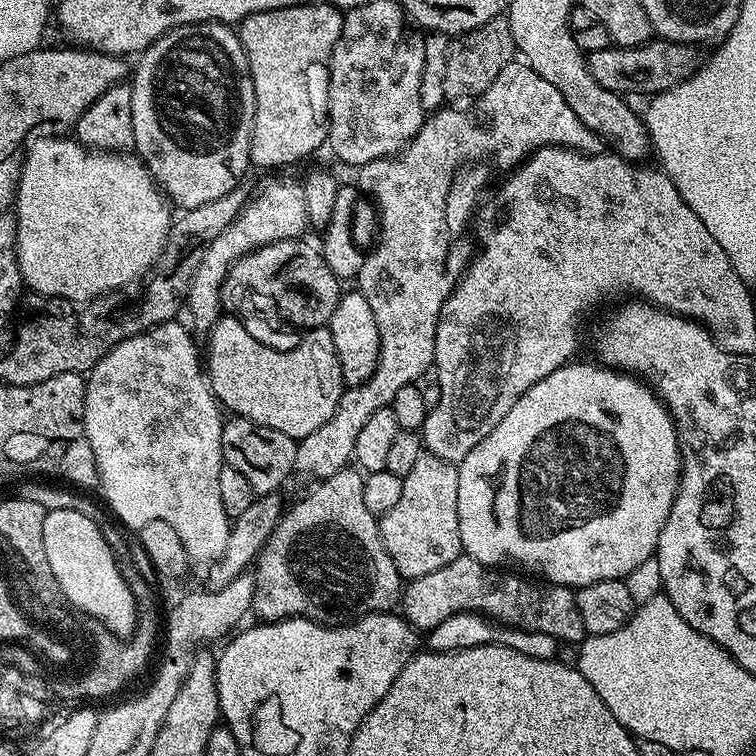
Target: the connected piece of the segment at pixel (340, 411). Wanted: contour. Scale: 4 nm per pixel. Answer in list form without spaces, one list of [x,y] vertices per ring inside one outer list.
[[[523,62],[507,64],[484,93],[465,107],[468,108],[465,112],[459,112],[456,108],[459,107],[444,106],[433,111],[399,154],[359,165],[357,172],[360,173],[354,184],[361,193],[369,192],[380,207],[380,245],[365,255],[355,283],[366,302],[370,302],[370,310],[374,310],[374,322],[378,322],[380,357],[371,378],[356,388],[345,387],[330,419],[318,426],[314,434],[306,434],[306,438],[297,443],[295,471],[304,476],[313,476],[313,481],[325,480],[338,474],[338,470],[349,467],[353,463],[354,441],[358,439],[358,430],[362,430],[363,424],[377,410],[391,406],[394,394],[398,394],[402,386],[416,384],[419,376],[427,368],[429,371],[433,367],[438,318],[458,279],[457,273],[448,272],[448,247],[463,234],[476,208],[476,195],[487,186],[488,179],[495,172],[511,173],[539,148],[571,148],[585,156],[601,155],[606,148],[604,137],[583,124],[578,114],[566,106],[566,98],[562,98],[562,94],[558,94],[546,78]]]

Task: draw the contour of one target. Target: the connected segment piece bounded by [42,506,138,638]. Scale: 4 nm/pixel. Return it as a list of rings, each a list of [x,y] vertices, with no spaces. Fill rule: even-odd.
[[[52,506],[48,508],[46,522],[42,522],[42,538],[46,542],[46,558],[50,561],[50,570],[62,590],[65,601],[85,617],[93,616],[97,625],[108,628],[119,637],[127,638],[135,632],[138,619],[136,599],[132,596],[130,586],[126,586],[122,578],[120,568],[116,565],[116,554],[106,542],[99,523],[91,520],[84,512],[79,512],[77,508]]]

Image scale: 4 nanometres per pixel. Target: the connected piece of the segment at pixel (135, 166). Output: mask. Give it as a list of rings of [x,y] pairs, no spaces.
[[[41,136],[39,140],[31,141],[24,153],[24,167],[20,170],[20,181],[16,184],[14,197],[14,219],[16,221],[16,257],[25,285],[29,289],[32,287],[34,291],[41,292],[44,296],[57,296],[60,300],[73,300],[74,303],[80,304],[76,306],[84,306],[87,300],[96,300],[107,292],[116,292],[119,288],[134,283],[136,279],[139,281],[151,269],[164,248],[168,231],[172,229],[174,212],[160,185],[153,180],[147,166],[135,155],[121,154],[116,150],[89,150],[75,138]]]

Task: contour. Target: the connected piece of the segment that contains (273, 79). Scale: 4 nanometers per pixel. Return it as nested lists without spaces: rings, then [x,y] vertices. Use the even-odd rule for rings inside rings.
[[[301,2],[298,6],[289,8],[275,8],[266,10],[258,14],[250,14],[245,20],[239,21],[238,35],[244,53],[250,66],[250,74],[254,82],[254,98],[256,99],[256,109],[254,110],[254,126],[252,127],[252,141],[248,155],[251,163],[260,168],[284,168],[287,164],[296,164],[299,160],[304,160],[311,154],[315,148],[324,148],[328,138],[328,66],[327,63],[332,59],[332,51],[342,34],[342,22],[344,21],[344,12],[333,6],[331,2],[324,4],[308,4]]]

